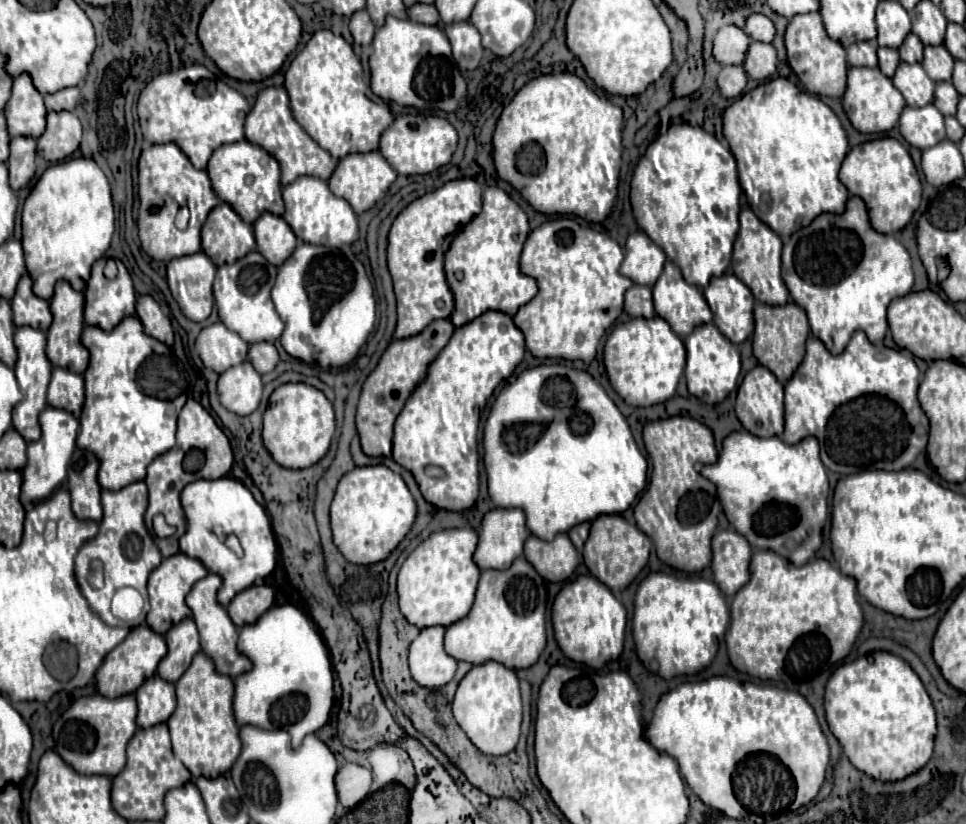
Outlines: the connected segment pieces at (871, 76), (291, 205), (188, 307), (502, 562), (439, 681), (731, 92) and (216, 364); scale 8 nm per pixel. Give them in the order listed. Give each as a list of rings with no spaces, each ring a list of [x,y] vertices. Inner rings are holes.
[[[850,67],[848,69],[848,83],[844,93],[844,111],[860,133],[886,133],[898,125],[900,113],[906,107],[902,93],[892,85],[892,81],[882,75],[880,69],[870,67]]]
[[[298,177],[294,183],[284,187],[282,197],[286,203],[286,211],[282,217],[300,241],[324,247],[342,247],[352,245],[358,239],[358,217],[354,209],[344,199],[338,199],[328,189],[326,181],[318,177]]]
[[[202,251],[176,257],[168,263],[168,287],[188,319],[204,321],[212,313],[214,275],[216,267]]]
[[[492,509],[482,519],[474,561],[480,569],[504,571],[524,553],[530,531],[522,509]]]
[[[426,627],[410,645],[410,671],[422,687],[442,687],[452,681],[458,661],[444,651],[444,627]]]
[[[728,65],[728,67],[722,67],[720,75],[718,75],[718,87],[720,87],[720,93],[724,97],[740,97],[744,93],[744,87],[746,87],[746,71],[742,65]]]
[[[220,321],[200,331],[196,349],[202,363],[216,373],[224,373],[226,369],[244,363],[248,357],[248,343],[234,331],[228,331]]]

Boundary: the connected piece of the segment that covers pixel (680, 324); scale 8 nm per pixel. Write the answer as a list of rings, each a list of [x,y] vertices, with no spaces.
[[[666,261],[666,267],[664,267],[658,283],[654,283],[654,287],[652,287],[652,295],[654,295],[654,309],[656,309],[656,313],[662,319],[666,319],[670,323],[670,327],[680,337],[686,337],[696,327],[712,321],[712,311],[710,311],[710,307],[706,307],[704,291],[700,287],[696,287],[696,285],[686,283],[682,273],[680,273],[680,269],[672,261]]]

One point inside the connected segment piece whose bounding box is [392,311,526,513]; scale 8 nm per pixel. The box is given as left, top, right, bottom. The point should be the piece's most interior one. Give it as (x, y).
(435, 436)

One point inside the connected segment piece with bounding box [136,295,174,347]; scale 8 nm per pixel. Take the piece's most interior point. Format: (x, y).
(156, 324)

